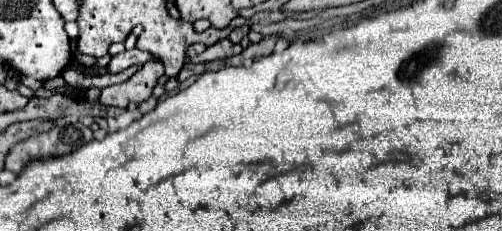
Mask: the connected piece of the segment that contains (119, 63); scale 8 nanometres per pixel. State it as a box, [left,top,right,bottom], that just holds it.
[108,48,158,74]

